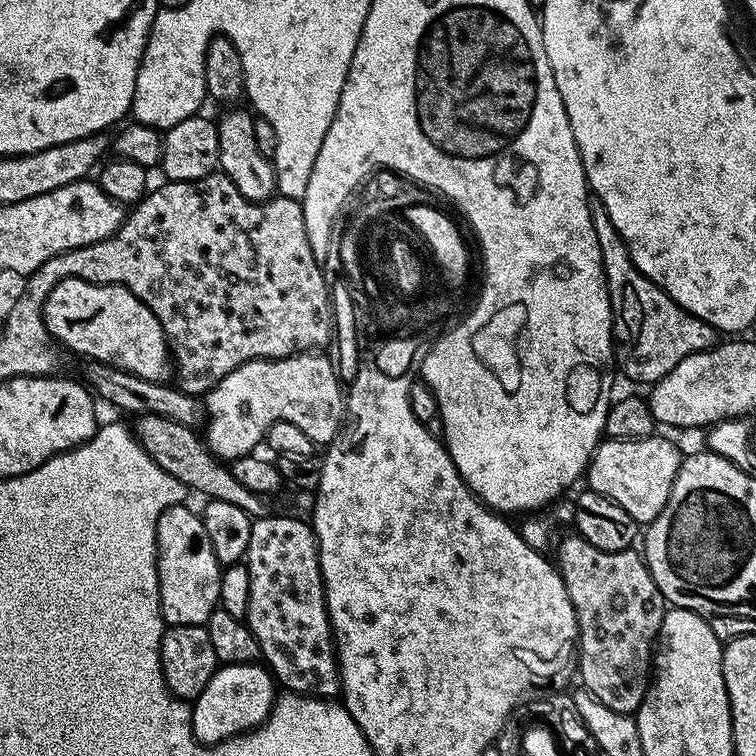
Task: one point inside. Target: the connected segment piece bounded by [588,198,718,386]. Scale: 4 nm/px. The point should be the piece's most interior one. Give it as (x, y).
(652, 334)

